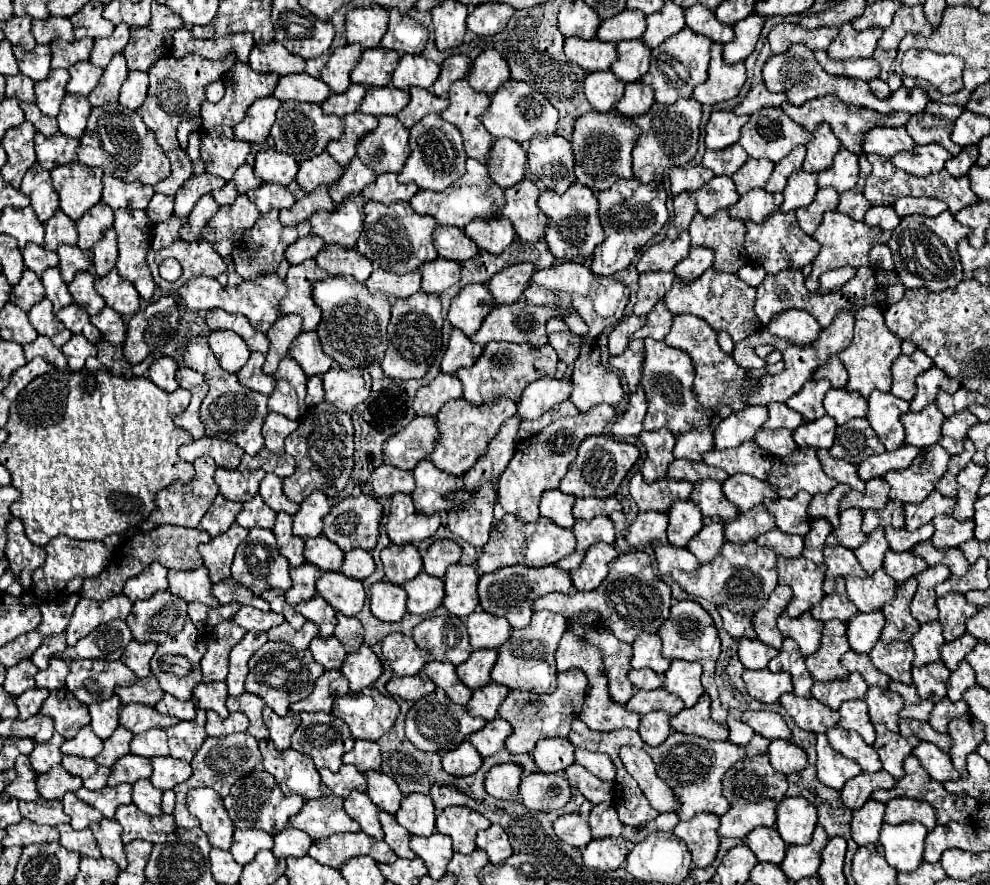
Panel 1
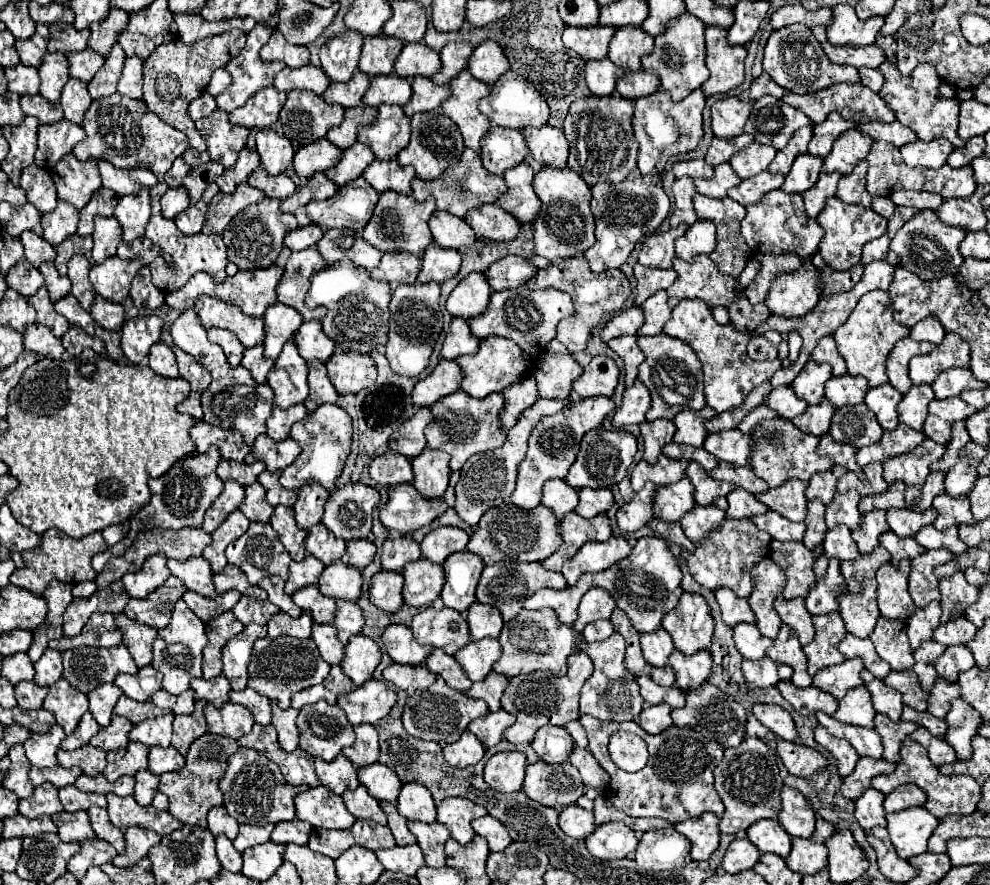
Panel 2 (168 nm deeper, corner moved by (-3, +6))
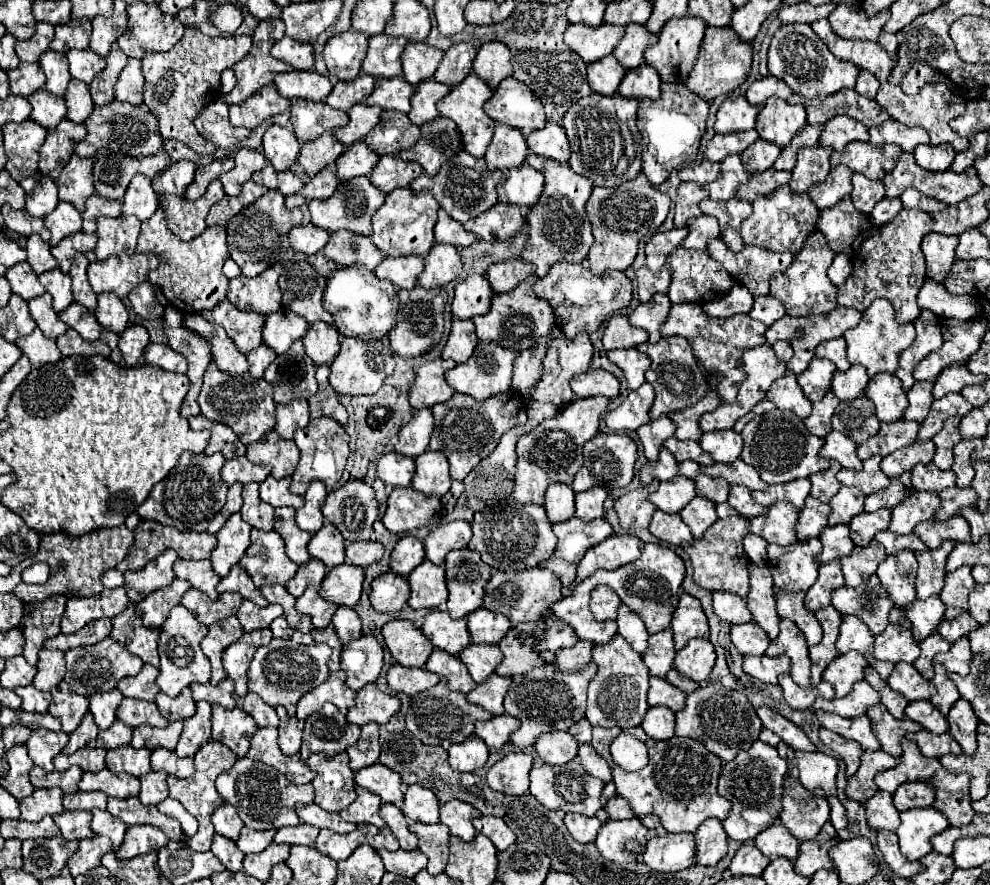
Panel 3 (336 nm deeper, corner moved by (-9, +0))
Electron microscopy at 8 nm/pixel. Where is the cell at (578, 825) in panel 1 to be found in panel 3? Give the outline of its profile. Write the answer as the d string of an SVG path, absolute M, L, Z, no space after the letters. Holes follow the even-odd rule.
M567 813L563 821L565 821L569 833L573 835L573 839L577 839L579 843L595 841L595 835L601 827L601 821L597 817L585 817L585 815L577 815L577 813Z

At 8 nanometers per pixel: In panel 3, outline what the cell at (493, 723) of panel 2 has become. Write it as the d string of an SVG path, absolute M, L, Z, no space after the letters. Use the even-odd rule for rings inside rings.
M503 713L499 717L491 717L489 721L477 721L475 735L481 737L491 751L495 751L495 749L501 749L509 741L509 735L517 727L519 727L519 719Z

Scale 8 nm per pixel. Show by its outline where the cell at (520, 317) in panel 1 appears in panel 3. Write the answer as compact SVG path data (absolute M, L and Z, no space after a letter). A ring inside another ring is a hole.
M519 283L513 291L509 293L495 293L491 297L491 307L485 315L475 317L473 323L477 327L477 337L481 341L497 341L501 343L501 347L509 347L515 351L521 351L525 347L533 347L533 343L547 335L553 327L553 309L549 307L549 303L545 303L545 299L537 297L531 283Z

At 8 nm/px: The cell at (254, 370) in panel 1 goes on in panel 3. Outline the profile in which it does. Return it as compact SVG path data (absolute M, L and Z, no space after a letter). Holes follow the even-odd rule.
M261 345L261 347L253 349L253 351L249 351L249 353L247 353L249 373L251 373L255 379L263 377L265 367L267 367L269 363L273 363L273 359L275 359L275 353L273 353L273 349L269 349L267 345Z

